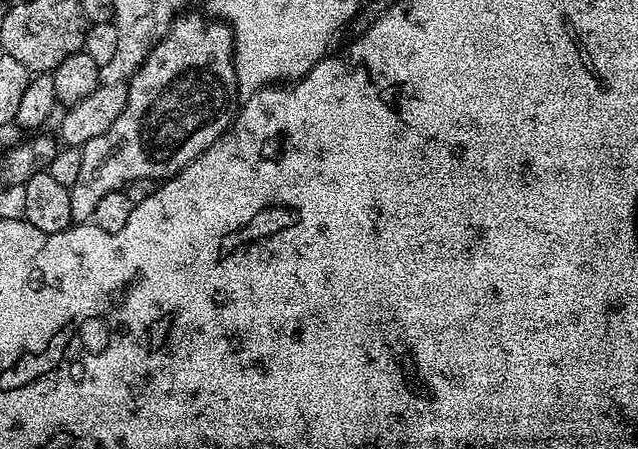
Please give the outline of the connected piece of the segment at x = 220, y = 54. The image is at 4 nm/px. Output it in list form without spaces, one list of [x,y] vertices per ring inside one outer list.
[[[185,11],[173,20],[168,33],[152,47],[139,70],[127,81],[126,106],[122,114],[114,118],[114,126],[110,126],[106,134],[98,134],[98,138],[90,138],[90,142],[82,145],[82,170],[78,182],[68,190],[73,221],[91,221],[98,201],[106,194],[121,191],[134,182],[134,178],[163,182],[176,175],[232,124],[242,96],[232,61],[232,25],[192,11]]]

